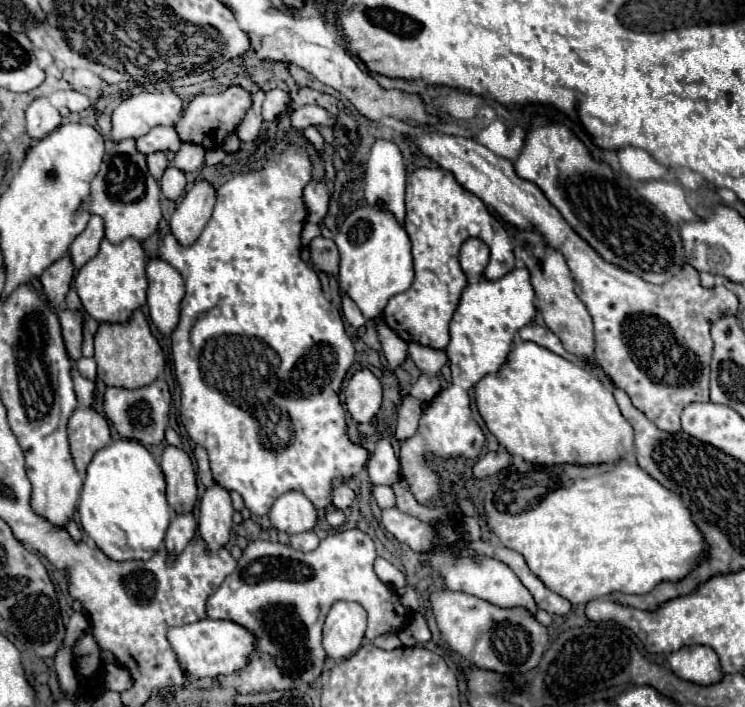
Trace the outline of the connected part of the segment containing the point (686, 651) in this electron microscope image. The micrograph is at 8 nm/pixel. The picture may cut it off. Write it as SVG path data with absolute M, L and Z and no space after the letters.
M683 647L667 657L671 671L685 681L697 685L715 685L723 679L719 657L711 647Z

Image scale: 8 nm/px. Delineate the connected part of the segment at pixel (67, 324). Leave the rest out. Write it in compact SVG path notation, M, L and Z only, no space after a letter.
M63 309L59 313L59 323L61 323L61 333L63 333L67 355L73 361L77 361L81 357L81 341L83 341L83 337L81 337L81 313Z

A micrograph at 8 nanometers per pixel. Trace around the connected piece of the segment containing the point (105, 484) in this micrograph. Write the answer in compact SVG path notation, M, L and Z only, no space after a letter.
M119 439L91 459L79 497L79 521L83 531L113 561L149 559L163 545L171 521L165 499L165 479L151 453L137 441Z

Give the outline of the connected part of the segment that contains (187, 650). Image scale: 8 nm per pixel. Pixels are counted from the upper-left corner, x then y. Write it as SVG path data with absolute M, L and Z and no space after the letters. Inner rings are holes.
M205 617L189 625L171 627L167 639L175 649L179 663L183 663L185 673L195 679L201 677L217 679L219 675L231 675L235 671L241 671L251 663L251 657L257 651L257 637L249 629L225 619Z

